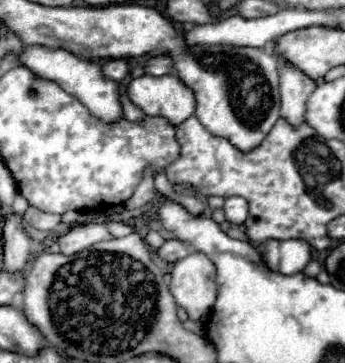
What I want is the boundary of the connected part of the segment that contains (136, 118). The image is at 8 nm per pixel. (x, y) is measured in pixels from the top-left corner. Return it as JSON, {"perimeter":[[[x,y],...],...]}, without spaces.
{"perimeter":[[[121,87],[121,103],[123,103],[123,113],[125,113],[125,119],[131,121],[131,123],[139,123],[143,121],[143,111],[137,109],[125,95],[125,87]]]}

